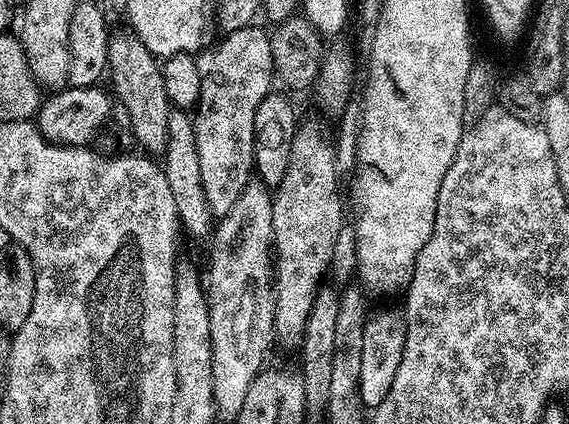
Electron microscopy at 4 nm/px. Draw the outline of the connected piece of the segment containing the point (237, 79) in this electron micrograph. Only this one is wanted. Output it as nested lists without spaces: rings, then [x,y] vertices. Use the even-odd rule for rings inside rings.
[[[249,24],[238,28],[237,30],[227,31],[223,35],[225,38],[221,40],[220,47],[216,50],[216,55],[212,58],[212,67],[207,67],[204,79],[202,80],[202,88],[200,89],[200,100],[198,107],[194,112],[194,121],[196,124],[196,139],[198,140],[198,165],[202,167],[202,188],[206,188],[206,200],[210,204],[213,215],[223,216],[230,212],[230,208],[234,208],[234,204],[238,204],[238,198],[242,196],[248,183],[254,178],[254,163],[256,161],[256,141],[254,140],[254,116],[258,113],[258,106],[262,104],[262,100],[273,89],[274,83],[274,67],[272,65],[272,39],[269,31],[263,30],[260,24]]]

